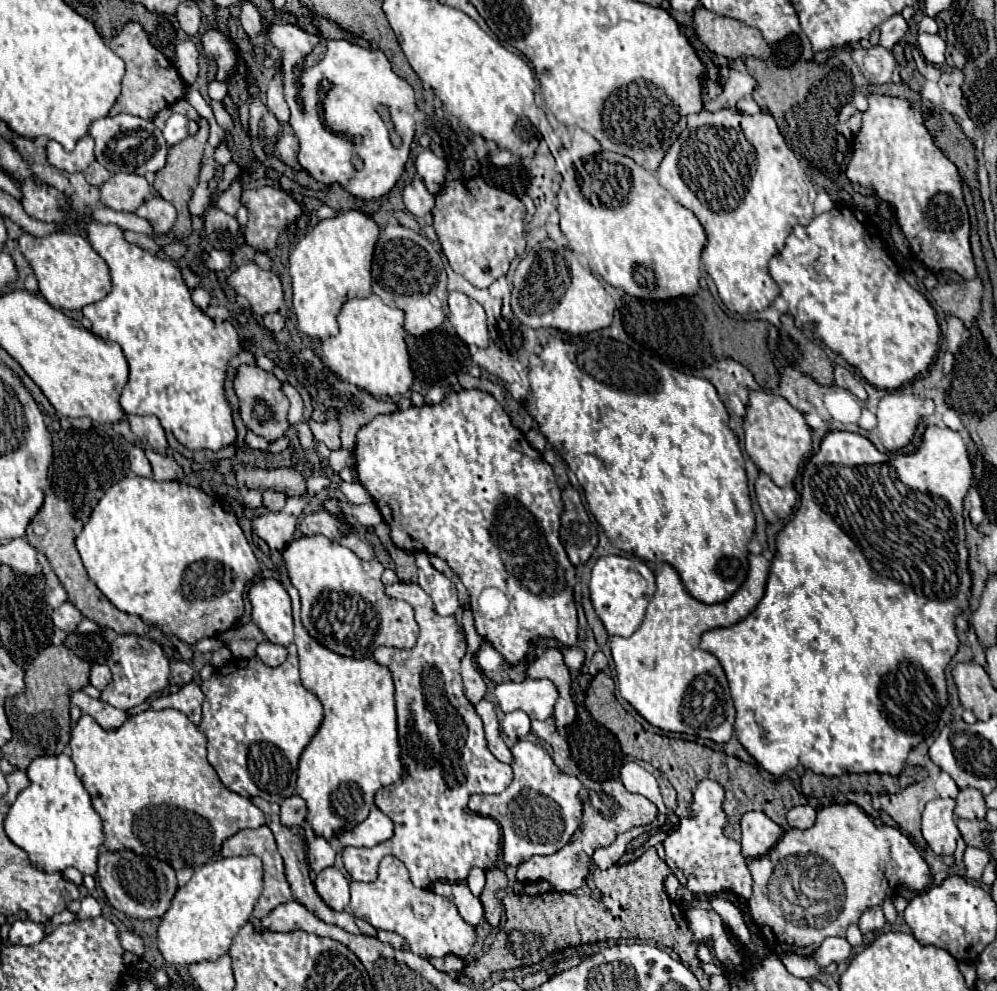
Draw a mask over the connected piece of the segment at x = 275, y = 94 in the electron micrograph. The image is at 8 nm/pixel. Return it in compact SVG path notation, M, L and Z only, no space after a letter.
M279 72L275 74L275 78L269 84L269 90L267 90L267 108L269 108L269 112L281 124L289 122L289 106L287 106L285 98L283 98L283 80L281 80Z

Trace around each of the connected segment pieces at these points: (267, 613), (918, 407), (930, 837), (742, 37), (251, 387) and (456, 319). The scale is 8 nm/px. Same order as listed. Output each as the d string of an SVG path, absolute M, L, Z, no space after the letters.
M259 578L249 590L253 606L251 618L273 644L289 646L293 642L291 600L287 590L275 578Z
M893 390L879 400L877 406L877 432L883 446L895 452L909 444L921 416L933 414L933 400L917 398L901 390Z
M951 798L931 800L923 812L923 838L935 854L951 856L955 852L955 840L959 836L955 814L955 802Z
M699 8L693 14L693 24L699 40L715 54L725 58L757 56L769 58L771 50L761 32L733 18L721 18L713 12Z
M241 366L235 378L235 392L239 398L241 418L249 430L265 436L269 442L275 442L285 434L289 400L281 392L281 382L275 378L275 374L269 374L259 366Z
M449 292L447 304L449 304L449 322L455 326L457 336L465 344L487 348L489 332L483 306L463 292Z

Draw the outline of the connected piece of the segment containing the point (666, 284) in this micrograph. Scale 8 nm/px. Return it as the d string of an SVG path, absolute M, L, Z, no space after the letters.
M595 152L595 154L589 154L589 156L583 156L579 160L571 160L567 166L565 166L565 172L563 172L563 182L561 182L561 190L557 194L557 200L559 200L559 216L561 216L561 232L565 234L567 242L569 242L569 248L575 252L575 254L581 254L587 258L591 270L595 274L601 274L601 278L605 282L609 282L611 286L617 286L617 288L623 288L627 294L631 296L643 296L645 300L665 300L665 298L675 298L675 296L685 296L685 294L695 294L697 288L699 288L699 278L701 278L701 250L705 246L705 230L701 226L701 222L697 220L697 216L681 206L657 180L655 174L643 170L641 166L637 166L631 158L623 156L623 154L615 154L615 152Z

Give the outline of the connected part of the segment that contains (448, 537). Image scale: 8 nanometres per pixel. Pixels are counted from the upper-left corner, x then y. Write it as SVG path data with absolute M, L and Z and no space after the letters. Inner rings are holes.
M459 390L459 392L451 392L447 394L439 404L425 404L425 406L411 406L405 412L397 412L397 414L385 414L385 416L377 416L371 424L363 426L357 434L357 446L355 446L355 470L359 476L359 482L367 488L367 492L371 494L373 502L377 504L383 520L389 524L391 528L391 538L399 548L405 548L409 552L417 552L423 550L427 554L435 554L439 558L443 558L451 570L461 578L461 582L465 584L469 596L471 596L471 610L475 614L475 628L477 632L489 640L493 644L493 648L497 652L503 654L507 664L517 664L527 648L529 648L529 640L537 638L537 636L545 636L545 638L557 638L559 642L567 644L567 646L575 646L577 638L579 638L579 616L577 616L577 604L573 600L573 584L577 582L577 574L575 574L575 566L571 564L571 560L567 558L567 552L559 540L559 526L561 526L561 514L563 514L563 500L561 500L561 488L557 486L557 480L553 476L553 470L547 462L543 462L541 458L531 458L531 456L541 456L537 450L533 450L529 446L529 442L525 440L525 436L513 428L509 416L503 412L503 408L497 404L497 400L481 390ZM485 588L497 588L501 590L507 600L509 600L509 610L503 618L485 618L479 612L479 594Z

